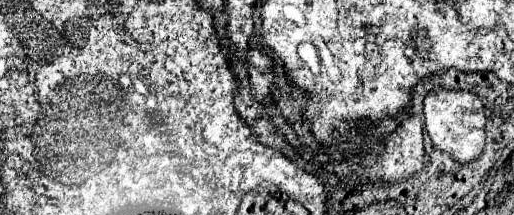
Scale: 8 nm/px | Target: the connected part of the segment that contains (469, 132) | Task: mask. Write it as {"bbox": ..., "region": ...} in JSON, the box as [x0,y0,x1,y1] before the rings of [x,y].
{"bbox":[423,87,485,163],"region":[[[437,87],[431,93],[425,95],[423,101],[423,115],[425,115],[425,127],[429,131],[431,141],[453,155],[459,163],[471,163],[475,161],[485,143],[485,115],[483,115],[483,101],[479,95],[471,91],[457,91],[457,89],[443,89]]]}

